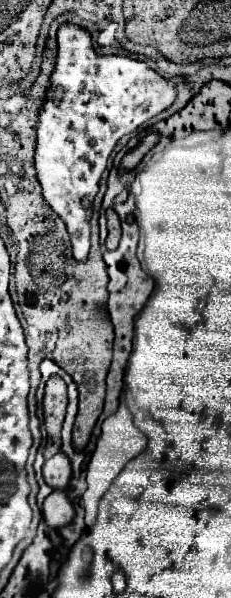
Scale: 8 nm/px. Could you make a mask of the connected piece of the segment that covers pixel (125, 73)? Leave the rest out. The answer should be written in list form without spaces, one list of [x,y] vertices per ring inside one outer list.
[[[73,24],[61,26],[57,34],[57,42],[59,42],[59,54],[57,54],[55,72],[51,76],[51,88],[47,98],[49,102],[45,102],[39,112],[35,164],[37,164],[37,178],[43,186],[43,198],[67,224],[73,244],[73,256],[79,262],[83,262],[87,260],[89,254],[91,200],[97,194],[99,178],[107,166],[111,150],[125,134],[137,130],[145,120],[169,108],[175,102],[177,94],[175,88],[157,72],[153,72],[145,62],[127,56],[97,56],[93,52],[89,32],[81,30],[79,26]]]

